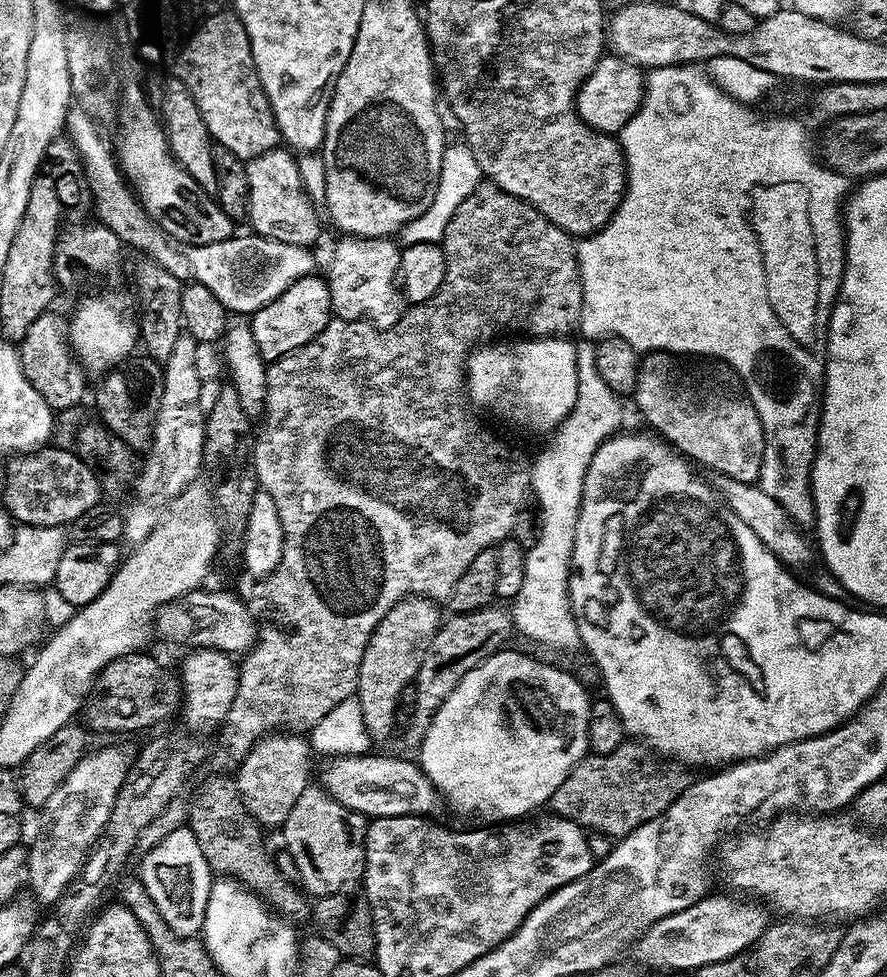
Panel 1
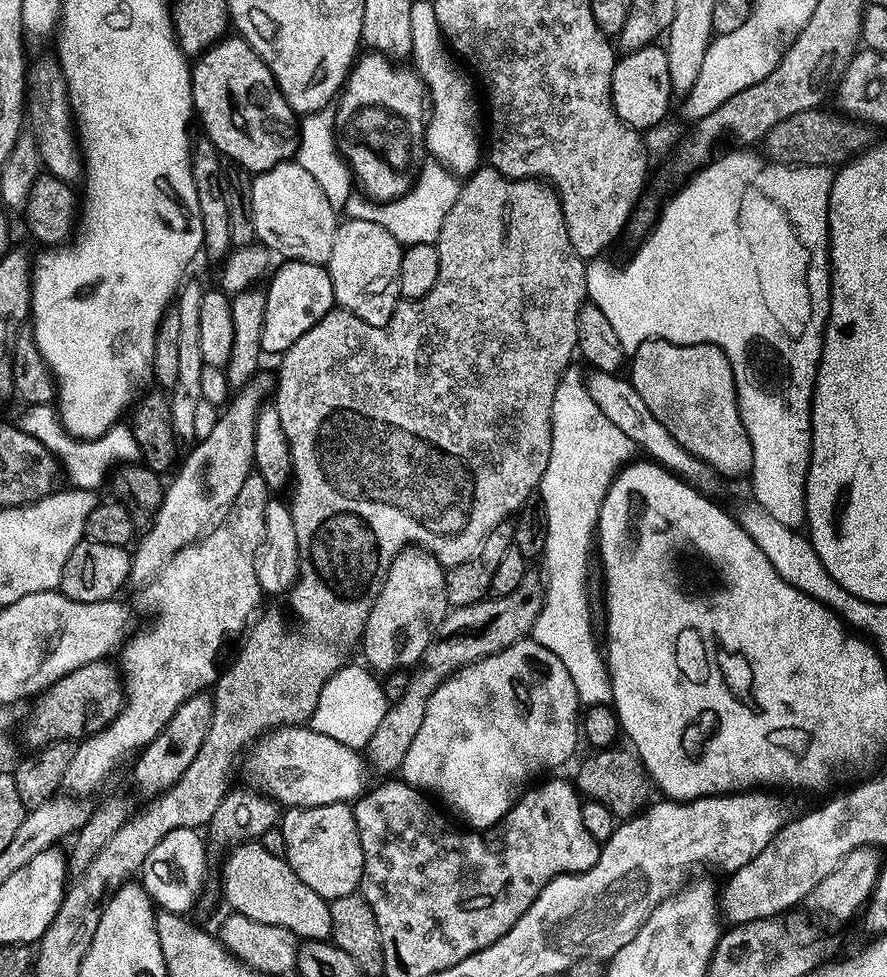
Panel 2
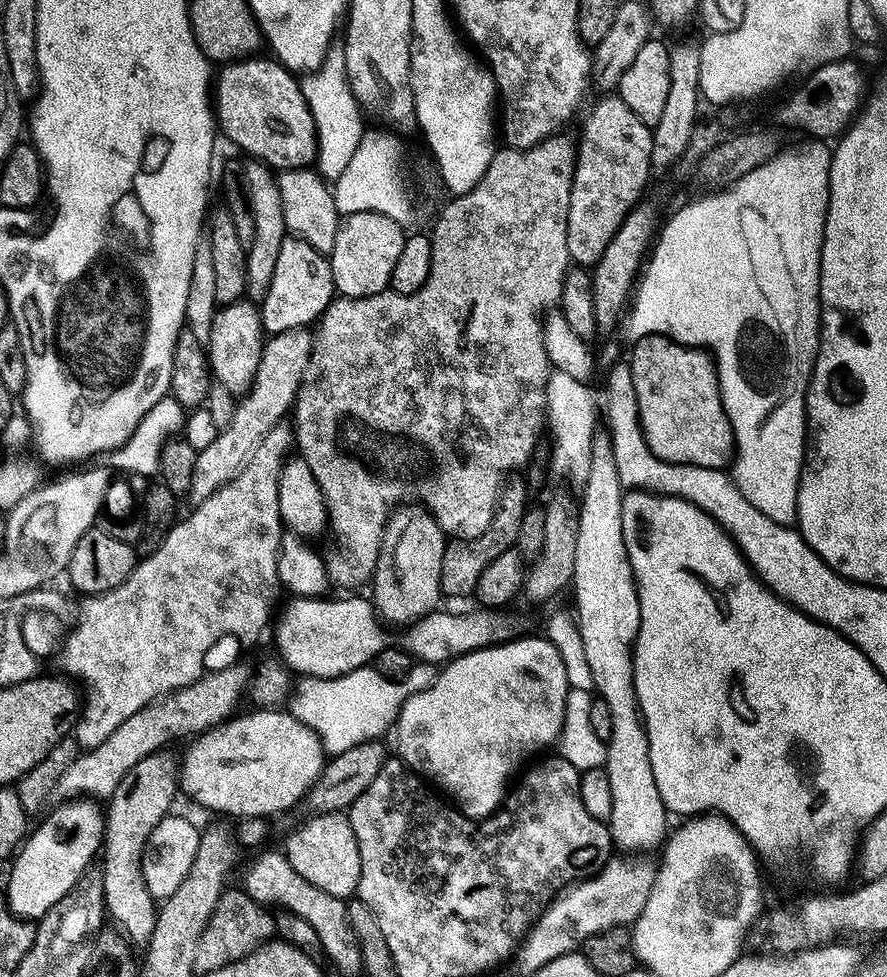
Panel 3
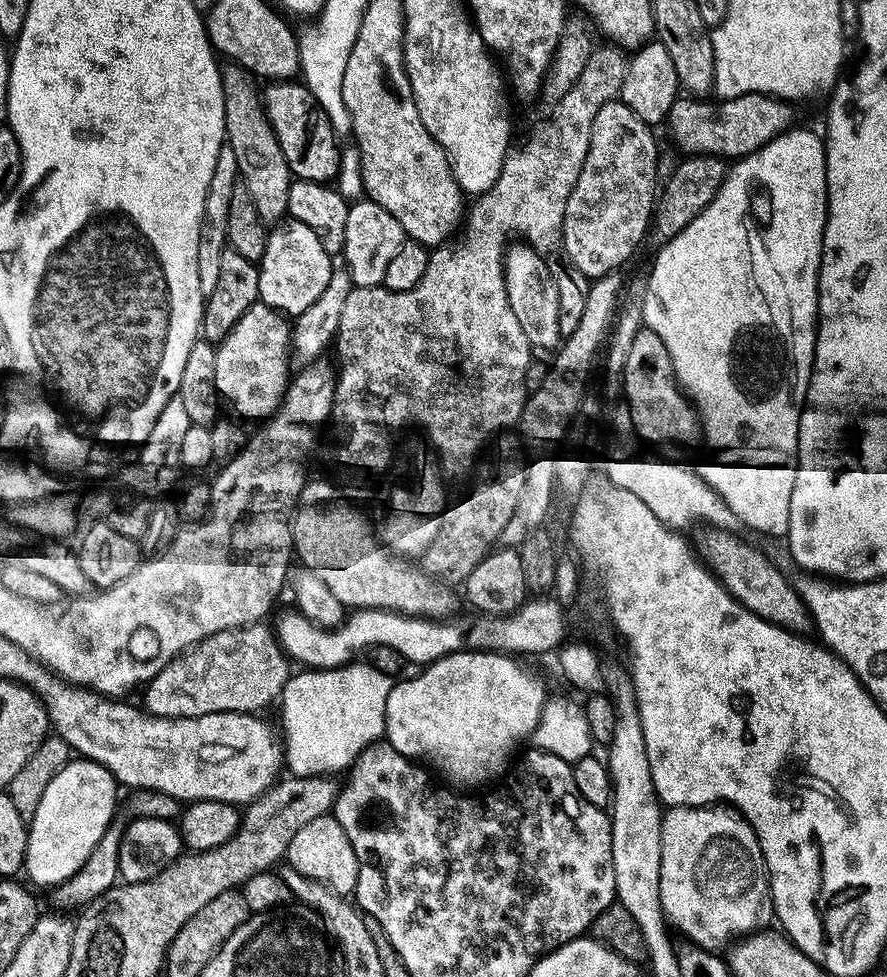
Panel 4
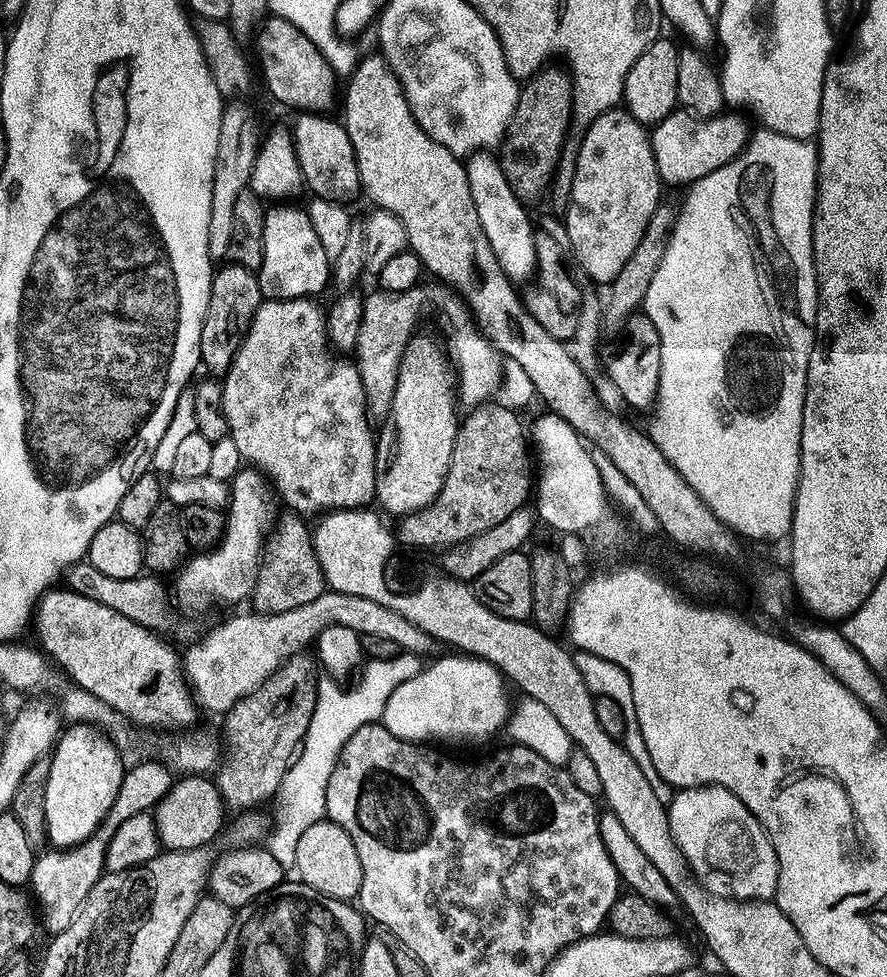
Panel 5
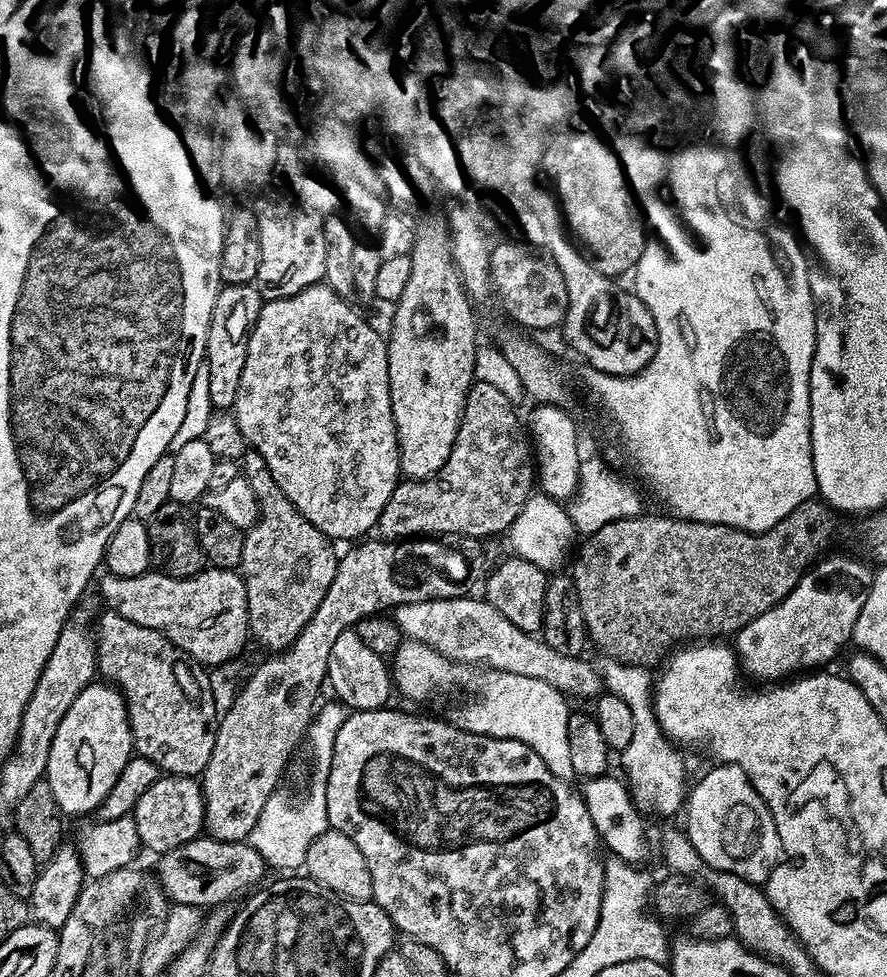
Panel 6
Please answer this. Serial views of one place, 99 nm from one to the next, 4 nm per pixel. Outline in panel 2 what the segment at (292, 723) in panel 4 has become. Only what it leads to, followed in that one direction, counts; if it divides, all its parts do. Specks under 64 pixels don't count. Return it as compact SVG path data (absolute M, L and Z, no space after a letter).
M351 664L341 668L326 682L310 726L315 732L321 732L346 746L360 750L370 742L374 730L378 730L390 701L384 693L383 683L367 667L359 668L358 665Z

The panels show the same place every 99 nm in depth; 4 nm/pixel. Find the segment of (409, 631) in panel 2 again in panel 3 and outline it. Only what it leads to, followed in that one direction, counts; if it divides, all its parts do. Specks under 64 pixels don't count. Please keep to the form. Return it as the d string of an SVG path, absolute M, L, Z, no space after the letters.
M400 506L388 517L380 543L380 557L372 573L370 600L377 617L385 625L409 626L441 607L442 558L446 533L438 526L432 513L423 506Z

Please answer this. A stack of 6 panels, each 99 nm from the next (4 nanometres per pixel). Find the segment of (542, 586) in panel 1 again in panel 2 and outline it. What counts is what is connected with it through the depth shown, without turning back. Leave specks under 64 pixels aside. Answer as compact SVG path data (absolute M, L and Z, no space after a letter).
M576 366L565 368L564 377L560 379L560 385L554 394L550 462L546 466L546 474L540 479L538 489L546 516L545 548L542 555L542 562L545 564L545 568L542 568L544 605L530 636L546 650L550 650L550 654L554 654L558 662L562 662L562 666L566 666L566 674L570 674L570 682L574 682L574 690L584 706L612 704L612 676L608 673L606 656L601 645L600 648L596 645L596 636L592 633L592 612L588 609L588 568L584 565L584 555L591 544L593 547L594 532L593 529L591 532L584 528L584 523L589 520L592 526L599 525L600 507L608 487L612 485L612 478L635 457L634 452L634 442L622 434L590 398L583 372L581 374Z

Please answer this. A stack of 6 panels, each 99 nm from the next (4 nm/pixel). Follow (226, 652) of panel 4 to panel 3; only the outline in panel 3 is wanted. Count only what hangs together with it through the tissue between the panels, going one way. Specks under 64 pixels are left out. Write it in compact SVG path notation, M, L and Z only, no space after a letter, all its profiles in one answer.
M232 664L217 672L205 671L190 686L161 696L154 703L138 710L138 714L126 718L126 722L122 722L122 726L118 726L118 730L114 730L106 742L94 749L81 751L66 774L58 778L55 795L60 798L109 798L127 772L148 755L167 749L171 740L180 740L183 736L195 737L229 719L239 709L236 707L240 699L243 696L245 699L249 684L250 668L244 664Z

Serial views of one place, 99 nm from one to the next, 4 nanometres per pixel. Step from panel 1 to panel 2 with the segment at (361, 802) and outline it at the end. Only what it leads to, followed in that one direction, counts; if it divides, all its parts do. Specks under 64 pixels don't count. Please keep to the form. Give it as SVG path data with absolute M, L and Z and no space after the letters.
M311 726L273 728L252 745L247 756L243 764L249 778L253 780L249 781L281 806L313 808L355 802L366 792L365 757L357 749L315 732Z

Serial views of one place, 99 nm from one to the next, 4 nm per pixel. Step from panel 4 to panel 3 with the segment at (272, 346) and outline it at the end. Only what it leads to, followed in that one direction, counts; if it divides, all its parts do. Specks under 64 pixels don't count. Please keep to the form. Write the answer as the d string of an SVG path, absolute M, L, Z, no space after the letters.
M241 298L234 304L223 305L210 326L206 344L208 366L215 383L226 386L233 394L243 394L254 382L260 355L264 350L266 333L260 322L260 308Z

